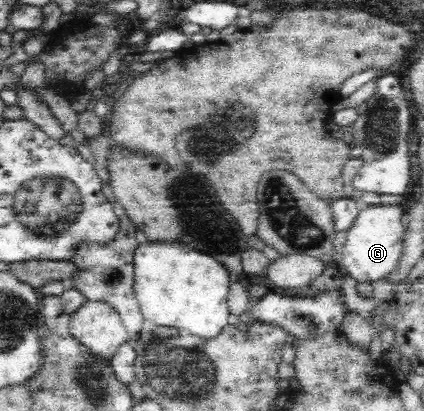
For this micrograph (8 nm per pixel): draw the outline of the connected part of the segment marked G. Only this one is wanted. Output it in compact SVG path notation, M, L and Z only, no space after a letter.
M365 205L360 211L356 221L346 231L345 243L341 249L341 263L352 279L360 283L364 281L376 283L382 279L391 279L392 275L396 274L404 247L405 229L400 221L405 212L404 205L402 207Z

